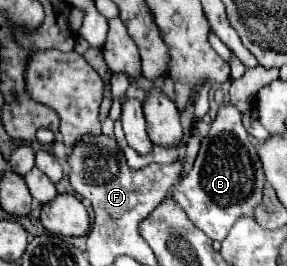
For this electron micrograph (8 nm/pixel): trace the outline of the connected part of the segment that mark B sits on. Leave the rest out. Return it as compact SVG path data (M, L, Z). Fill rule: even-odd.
M227 102L219 108L209 134L201 140L193 170L173 190L173 198L199 230L203 230L211 240L221 242L237 218L253 216L253 210L263 200L265 184L261 160L251 136L241 124L241 112Z

